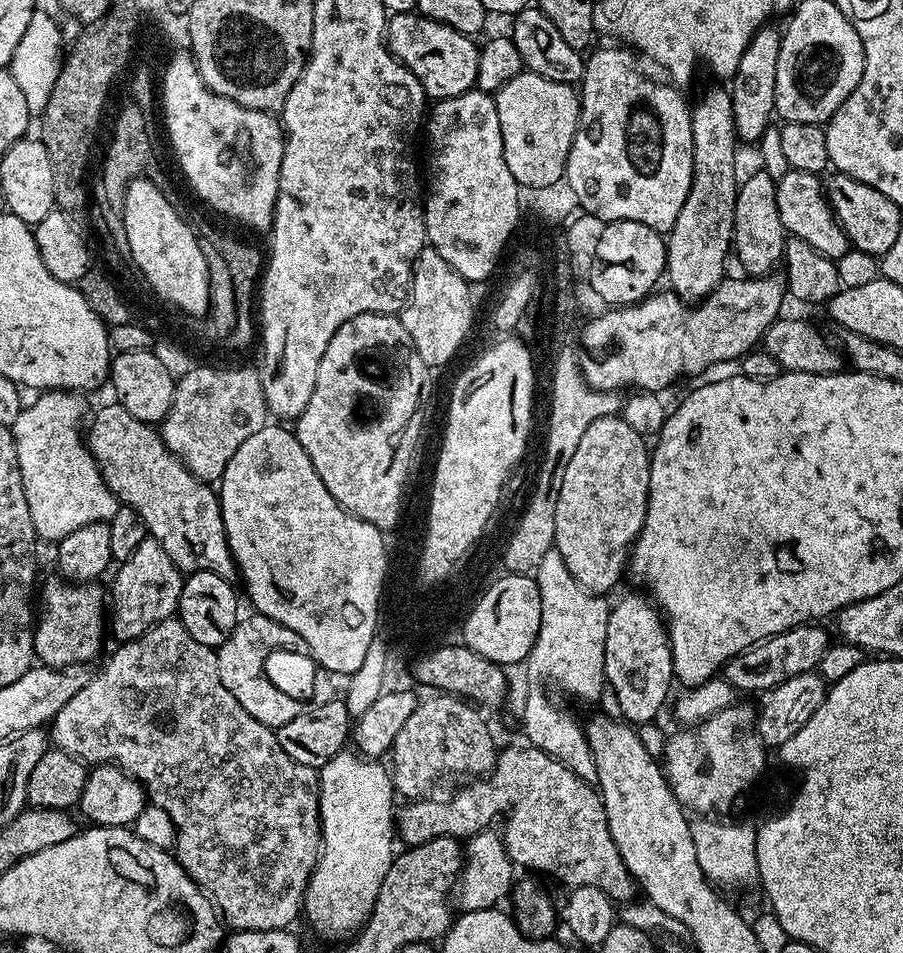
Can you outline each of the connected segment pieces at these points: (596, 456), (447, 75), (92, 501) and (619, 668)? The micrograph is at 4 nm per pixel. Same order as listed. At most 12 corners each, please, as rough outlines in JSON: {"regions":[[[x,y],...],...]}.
{"regions":[[[590,422],[560,475],[554,549],[586,591],[626,576],[650,448]],[[416,12],[387,17],[392,55],[429,101],[473,91],[480,48]],[[44,390],[10,431],[41,541],[122,507],[88,453],[80,399]],[[647,595],[611,605],[605,678],[619,715],[651,724],[674,685]]]}

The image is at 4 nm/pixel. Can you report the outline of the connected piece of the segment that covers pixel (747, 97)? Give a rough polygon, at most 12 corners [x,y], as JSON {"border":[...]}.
{"border":[[759,28],[730,77],[737,137],[776,110],[781,29]]}

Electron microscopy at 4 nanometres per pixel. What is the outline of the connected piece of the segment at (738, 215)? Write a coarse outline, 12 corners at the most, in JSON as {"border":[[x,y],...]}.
{"border":[[776,181],[736,190],[734,256],[749,277],[781,263]]}

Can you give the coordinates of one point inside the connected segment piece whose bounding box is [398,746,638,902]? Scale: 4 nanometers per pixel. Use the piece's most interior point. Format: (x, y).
(556, 823)

